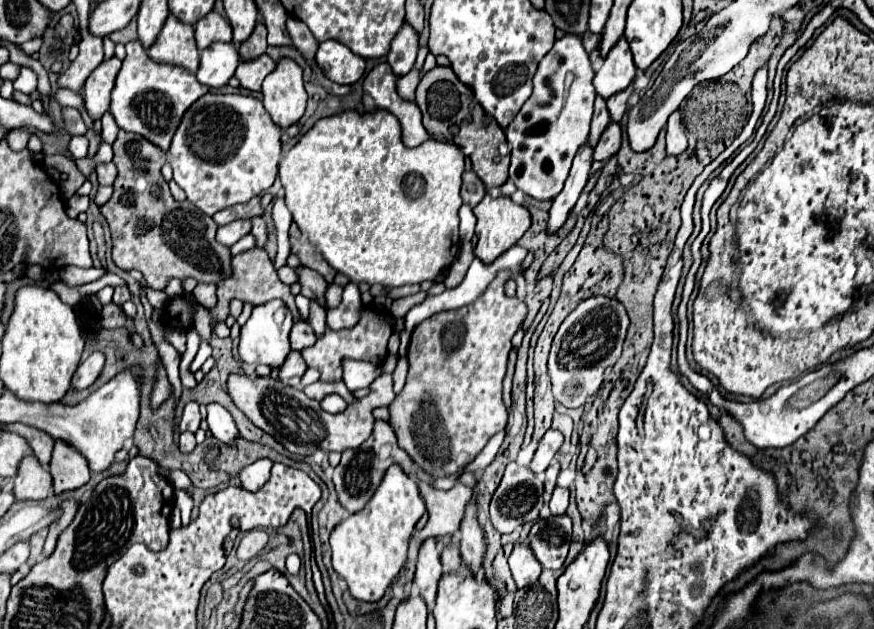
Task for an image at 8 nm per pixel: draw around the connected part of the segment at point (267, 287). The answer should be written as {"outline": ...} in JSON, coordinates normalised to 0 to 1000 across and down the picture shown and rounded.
{"outline":[[[287,396],[287,399],[280,399],[280,402],[273,402],[264,412],[264,440],[255,444],[253,450],[248,450],[248,485],[239,491],[239,501],[241,501],[241,520],[246,510],[257,510],[262,504],[262,482],[264,475],[276,475],[280,482],[287,482],[289,488],[292,485],[299,485],[301,479],[310,479],[310,475],[324,475],[328,482],[328,488],[335,494],[335,510],[342,514],[342,498],[340,498],[340,488],[338,488],[338,479],[335,479],[335,469],[331,463],[331,453],[326,453],[319,440],[317,440],[317,431],[312,428],[312,418],[310,412],[305,409],[303,396]]]}

